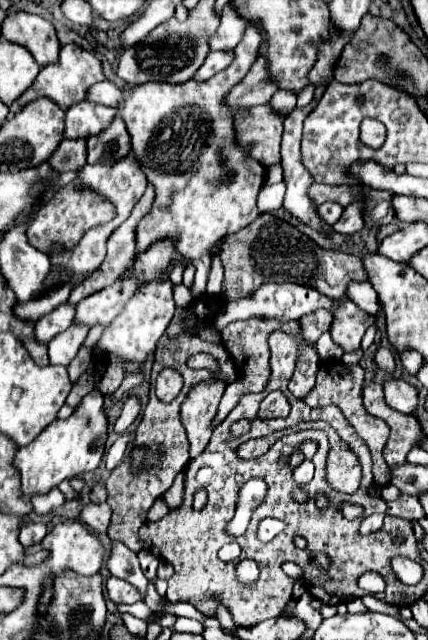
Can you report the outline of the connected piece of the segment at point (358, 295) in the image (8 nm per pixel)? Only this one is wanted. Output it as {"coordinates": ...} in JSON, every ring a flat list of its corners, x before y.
{"coordinates":[[362,281,362,283,352,283,350,285,350,299,366,313,370,315,378,315,380,311,380,299,378,293,374,291,370,281]]}

